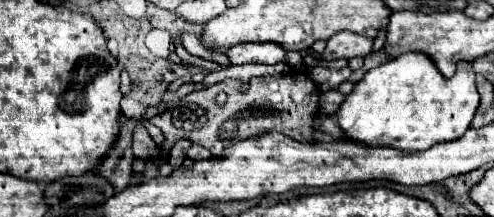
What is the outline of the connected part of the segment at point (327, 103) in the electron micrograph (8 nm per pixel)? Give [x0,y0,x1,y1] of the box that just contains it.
[320,91,346,115]

